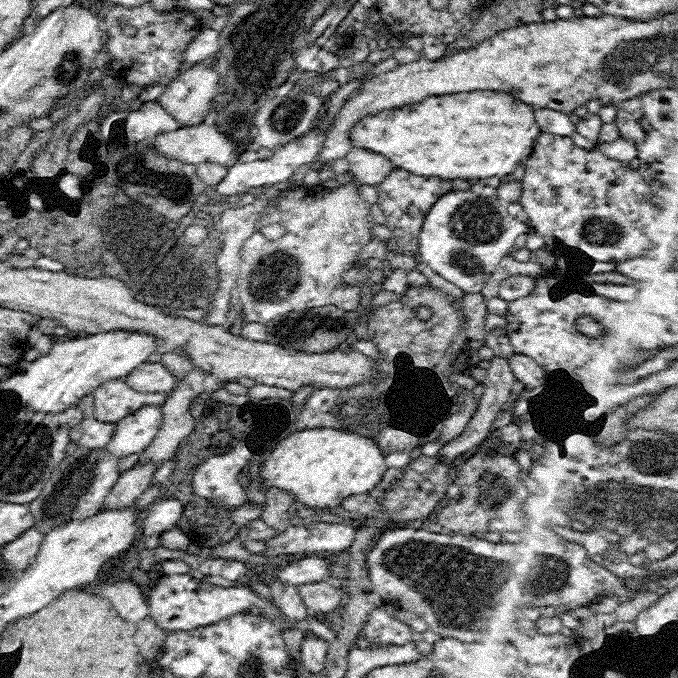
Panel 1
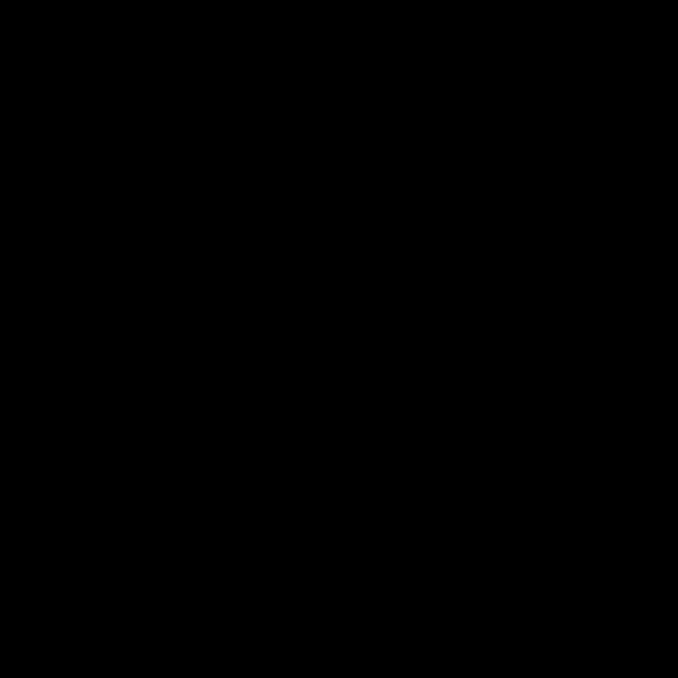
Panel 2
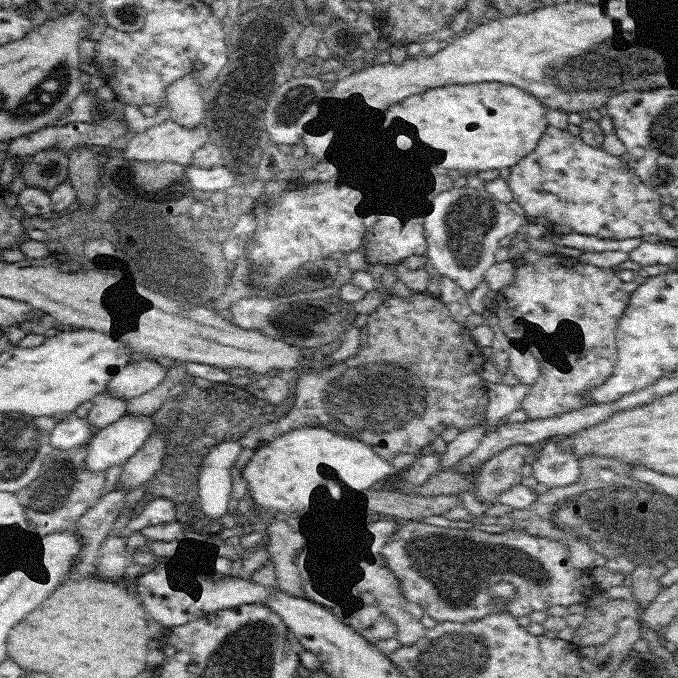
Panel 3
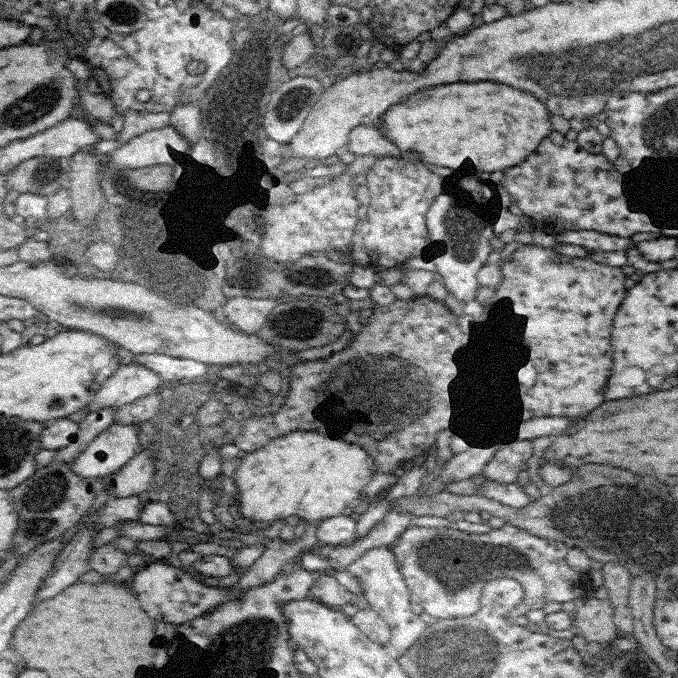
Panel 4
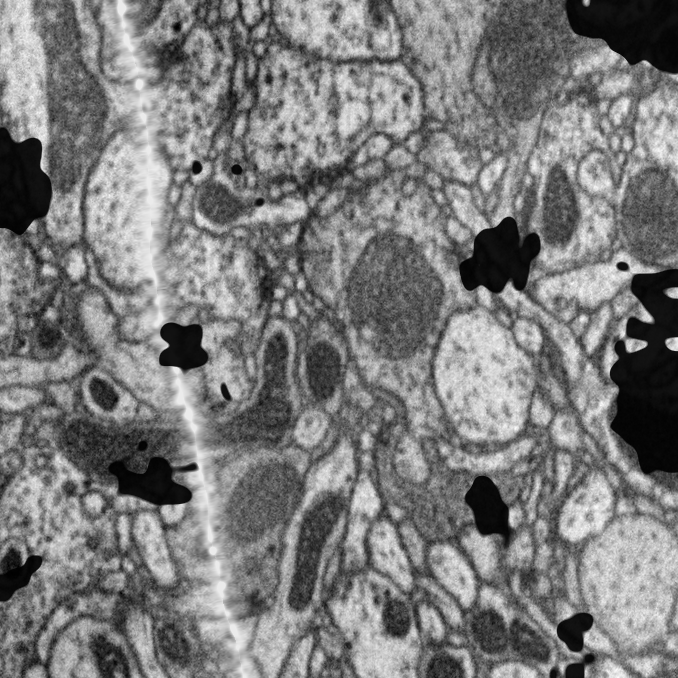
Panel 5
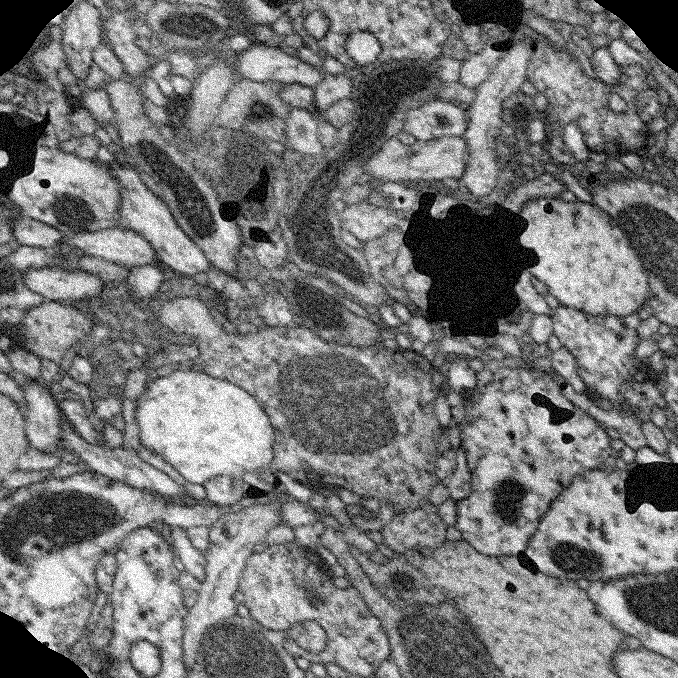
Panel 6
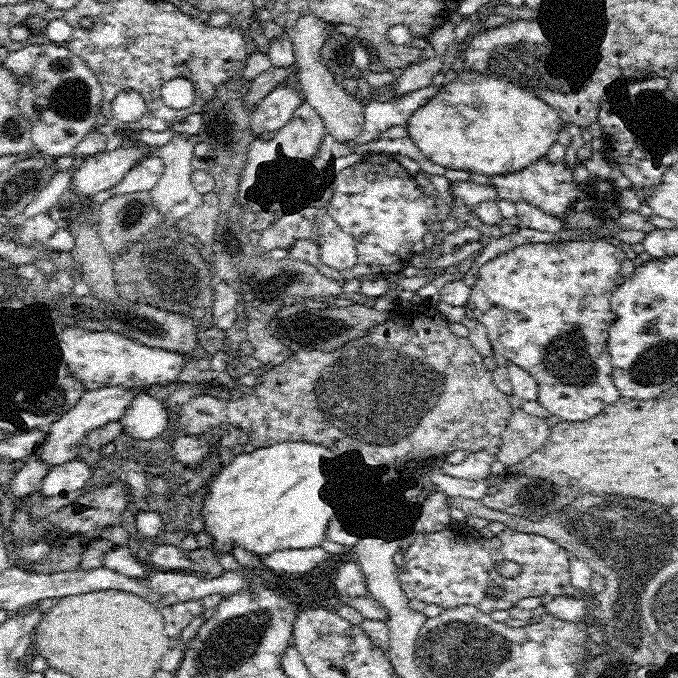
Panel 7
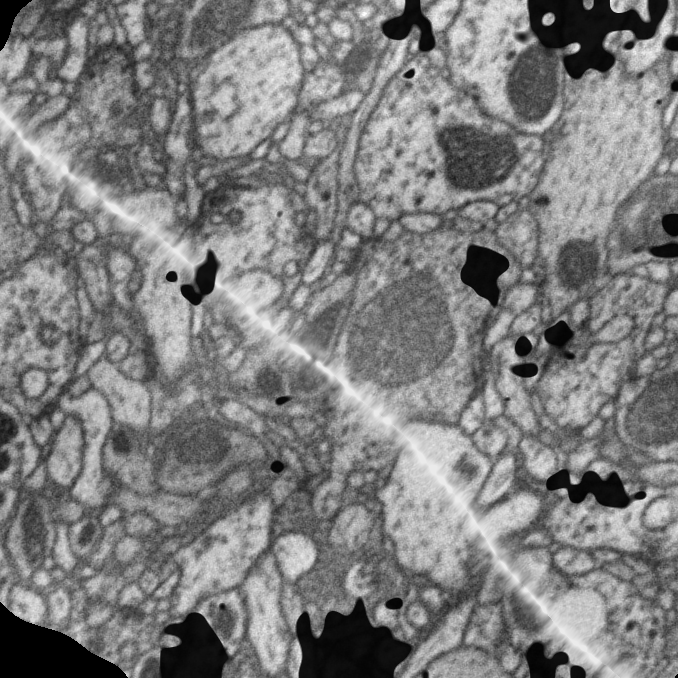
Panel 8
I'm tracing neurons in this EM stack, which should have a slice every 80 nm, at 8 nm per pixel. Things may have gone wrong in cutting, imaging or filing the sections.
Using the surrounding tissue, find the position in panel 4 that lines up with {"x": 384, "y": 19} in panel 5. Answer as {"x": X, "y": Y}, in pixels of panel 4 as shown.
{"x": 651, "y": 381}

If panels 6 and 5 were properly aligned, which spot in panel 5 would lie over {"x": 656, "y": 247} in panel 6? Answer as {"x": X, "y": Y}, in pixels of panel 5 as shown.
{"x": 77, "y": 150}

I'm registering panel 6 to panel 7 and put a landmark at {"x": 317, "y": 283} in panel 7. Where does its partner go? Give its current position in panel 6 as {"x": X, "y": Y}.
{"x": 356, "y": 281}

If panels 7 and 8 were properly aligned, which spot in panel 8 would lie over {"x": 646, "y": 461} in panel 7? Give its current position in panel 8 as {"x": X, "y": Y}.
{"x": 610, "y": 153}

